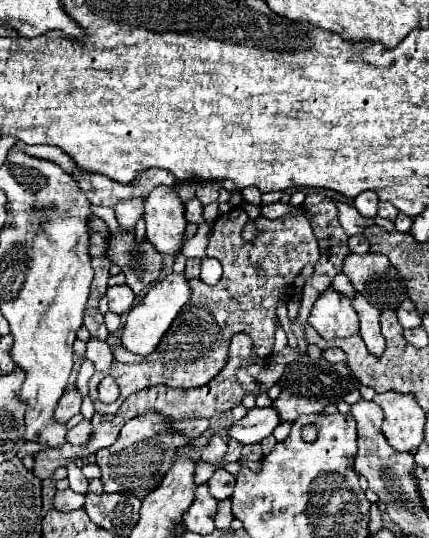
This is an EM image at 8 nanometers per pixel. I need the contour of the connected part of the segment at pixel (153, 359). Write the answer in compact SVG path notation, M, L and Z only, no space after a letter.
M234 208L222 214L210 232L210 242L206 248L206 256L220 260L224 274L216 286L206 286L200 280L200 258L190 258L186 262L186 278L192 290L190 300L184 304L168 332L164 334L158 350L148 356L144 364L122 364L112 362L108 374L118 380L120 396L112 404L104 404L98 400L98 384L104 374L96 372L90 380L90 396L94 400L94 408L100 414L116 414L122 402L136 390L154 386L154 384L168 384L174 388L194 388L208 384L220 370L224 368L228 342L234 334L244 332L252 338L256 358L266 358L272 352L274 344L274 330L278 322L276 308L280 300L288 300L288 290L294 288L296 276L302 272L306 264L316 264L320 258L318 242L312 232L308 218L304 216L302 208L292 208L286 216L268 220L260 216L254 220L262 224L258 238L254 242L242 240L242 228L248 222L248 214L242 208Z

